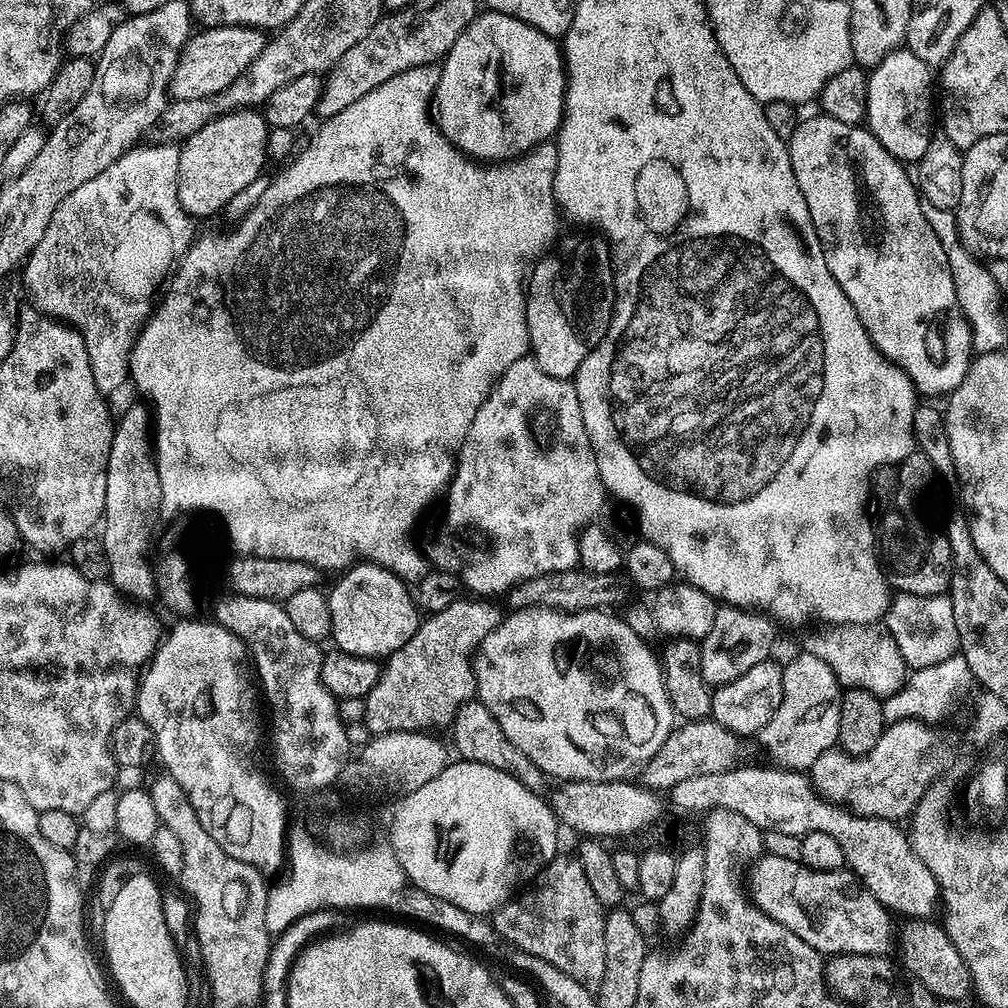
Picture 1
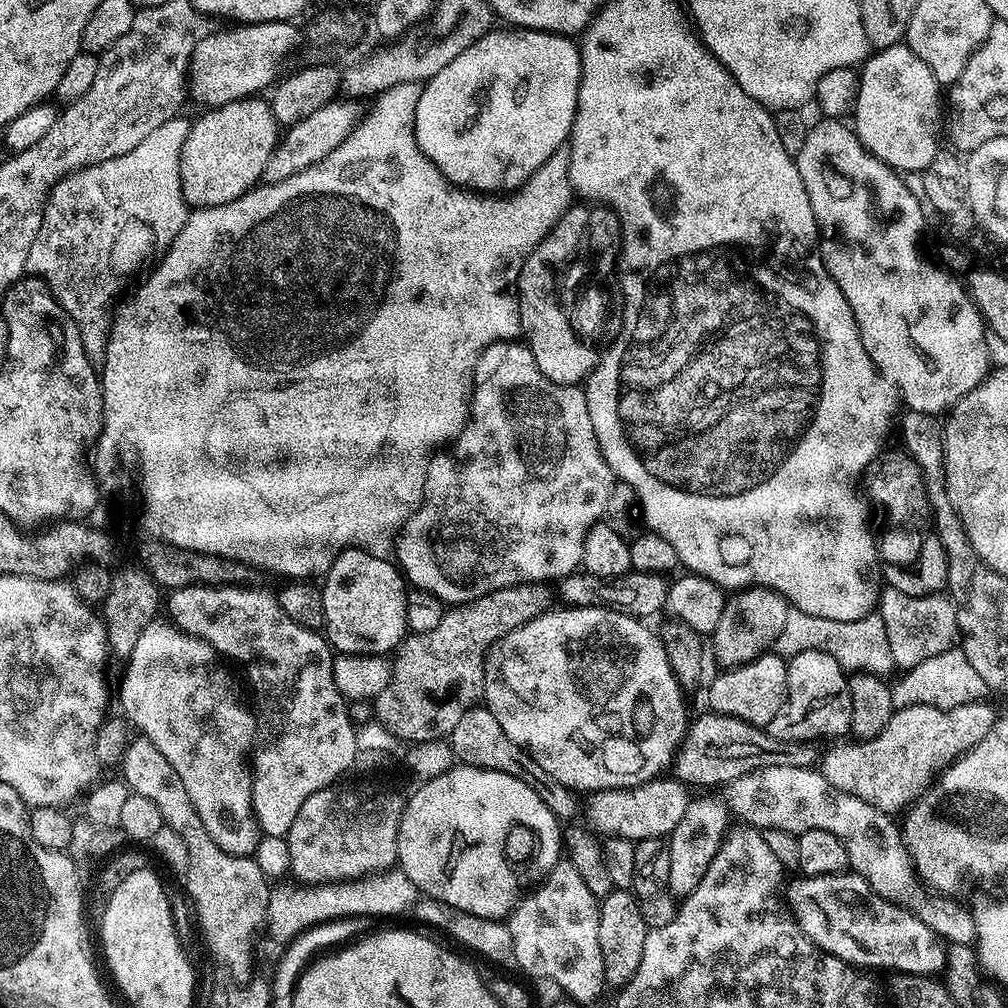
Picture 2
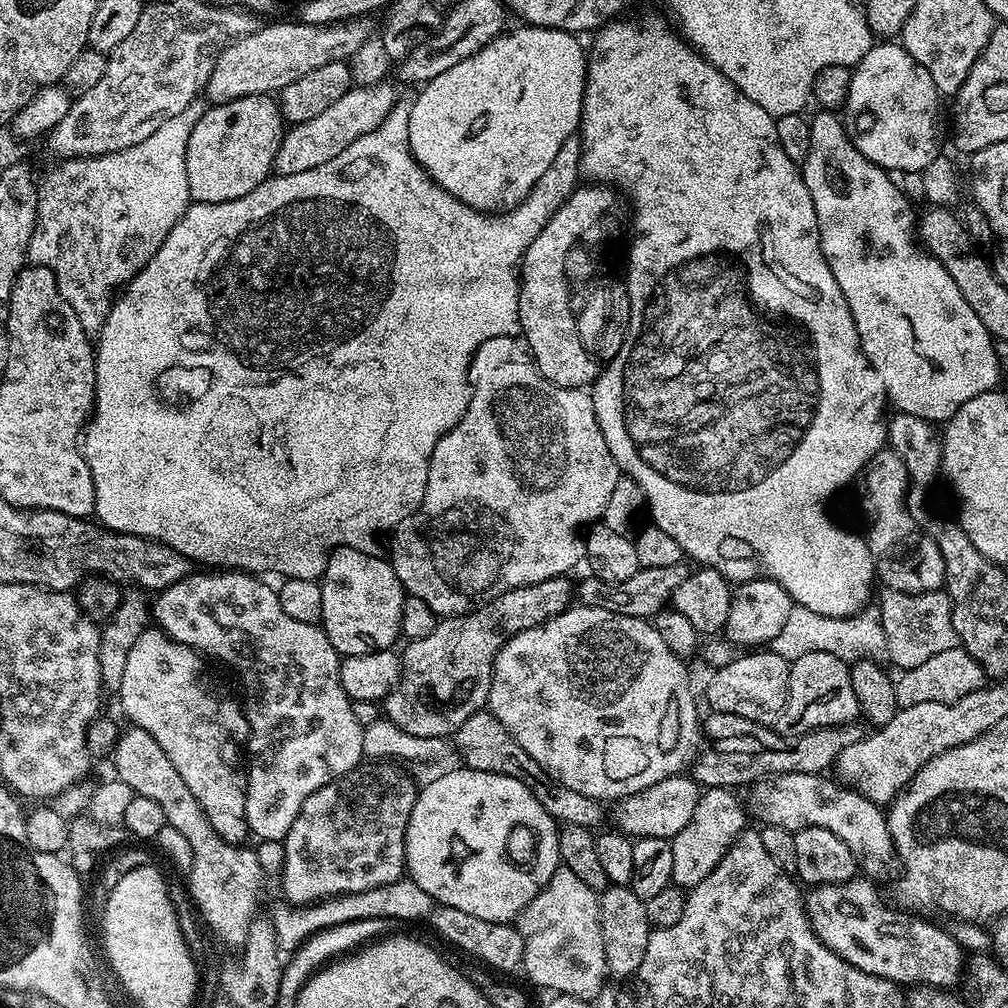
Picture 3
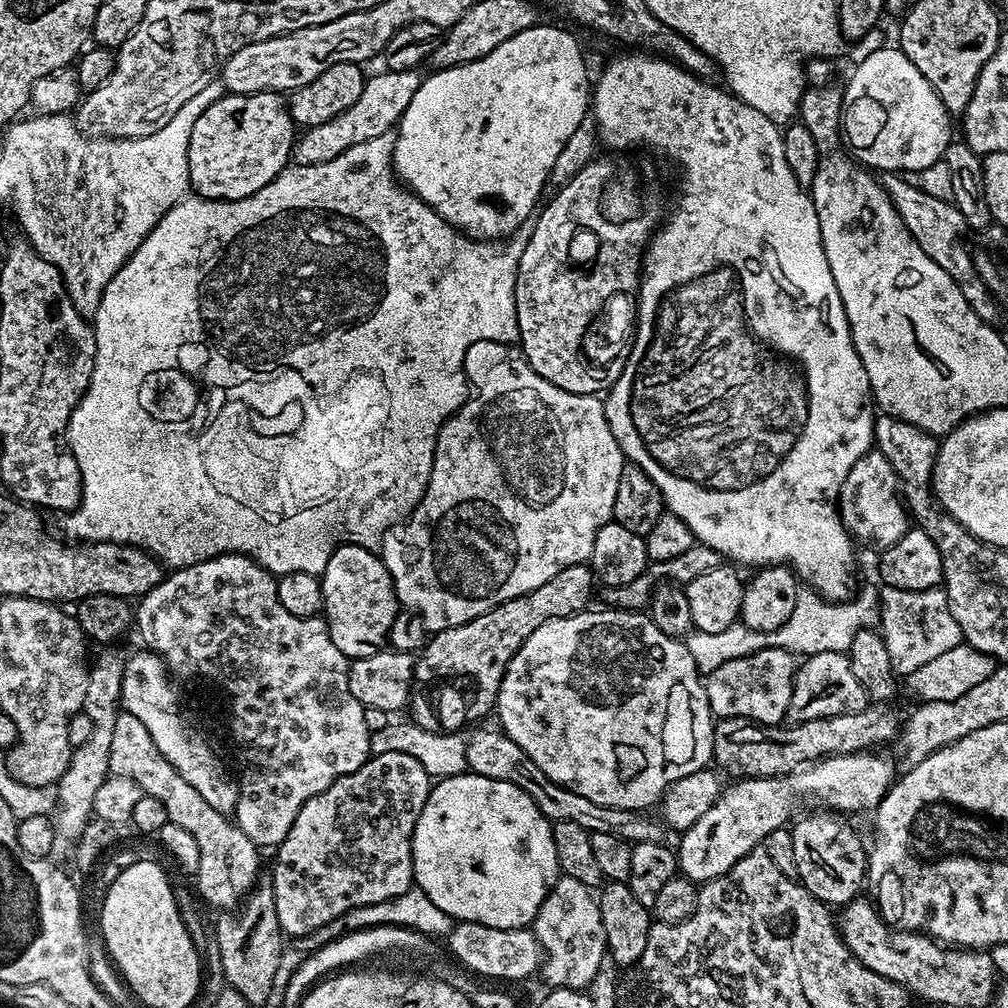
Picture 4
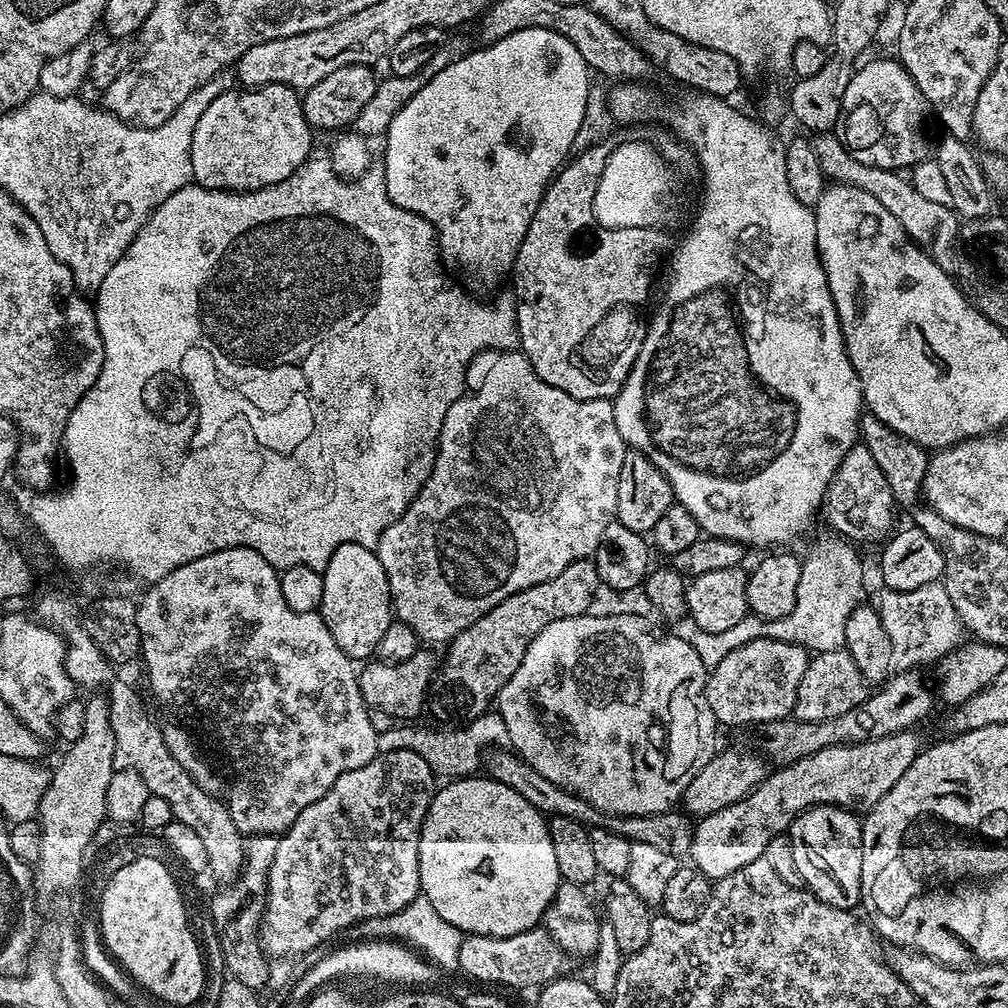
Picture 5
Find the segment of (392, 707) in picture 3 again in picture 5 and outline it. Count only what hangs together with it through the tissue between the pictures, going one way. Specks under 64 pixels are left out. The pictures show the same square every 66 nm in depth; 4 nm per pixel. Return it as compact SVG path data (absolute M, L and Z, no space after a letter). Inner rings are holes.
M589 558L575 560L573 564L566 566L566 570L562 570L562 574L558 574L538 586L530 586L518 594L510 594L510 598L498 602L498 606L494 606L494 610L482 614L482 618L478 618L478 622L474 622L469 628L462 630L447 645L448 657L445 660L443 657L426 693L427 711L432 711L440 720L456 720L452 722L474 720L489 711L491 704L488 703L491 700L493 703L499 697L502 686L506 686L506 682L512 677L514 670L518 670L530 642L534 638L538 638L538 634L542 634L542 630L546 630L546 626L550 626L550 622L571 616L585 615L591 609L588 607L596 600L596 591L601 591L601 588L596 561Z

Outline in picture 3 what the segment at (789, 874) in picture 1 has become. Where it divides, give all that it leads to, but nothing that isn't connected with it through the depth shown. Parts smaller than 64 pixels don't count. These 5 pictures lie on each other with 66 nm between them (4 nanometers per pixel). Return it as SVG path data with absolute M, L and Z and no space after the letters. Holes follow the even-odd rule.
M853 878L841 884L822 884L804 896L804 910L812 929L831 952L837 952L847 964L866 974L881 976L901 986L928 984L955 989L960 980L960 963L965 949L951 931L943 932L928 920L891 912L873 881Z

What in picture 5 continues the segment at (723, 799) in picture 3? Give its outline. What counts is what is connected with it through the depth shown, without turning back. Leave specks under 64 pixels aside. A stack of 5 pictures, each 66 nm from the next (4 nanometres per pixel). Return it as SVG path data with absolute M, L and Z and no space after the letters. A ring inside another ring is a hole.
M909 730L907 732L899 732L893 736L887 736L886 738L878 738L877 740L871 740L870 742L862 742L861 744L843 744L842 746L830 746L826 750L818 750L818 754L810 754L806 758L802 758L798 762L793 764L785 764L783 766L777 767L776 772L769 771L765 775L764 780L759 786L751 792L749 796L743 796L738 802L734 802L730 806L726 806L722 810L718 810L714 814L709 816L701 816L695 821L692 830L692 851L690 853L691 863L698 870L702 870L702 874L706 874L709 880L715 882L726 878L726 874L734 874L734 870L742 870L742 866L746 866L750 862L761 859L766 850L766 846L770 846L770 838L779 836L781 834L787 833L792 827L792 823L796 821L797 816L801 812L804 812L808 808L815 808L817 804L833 804L835 808L847 808L849 812L854 812L857 814L867 814L870 809L872 809L876 803L884 797L889 790L894 786L894 782L898 782L898 778L902 778L902 774L906 774L906 770L914 762L914 758L919 756L922 751L922 743L916 737L917 733L915 731Z

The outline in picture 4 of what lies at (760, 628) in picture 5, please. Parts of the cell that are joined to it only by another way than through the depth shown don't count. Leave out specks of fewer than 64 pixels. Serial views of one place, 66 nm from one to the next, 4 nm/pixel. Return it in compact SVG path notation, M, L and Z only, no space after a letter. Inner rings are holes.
M874 587L864 588L847 600L829 602L811 590L797 591L794 611L790 618L778 630L759 632L750 630L742 622L726 626L719 634L691 631L686 637L690 650L690 658L694 658L697 670L707 674L718 670L722 662L730 662L734 658L746 658L763 648L781 648L791 652L797 658L807 658L823 652L847 653L854 638L863 628L875 629L880 622L880 593Z

